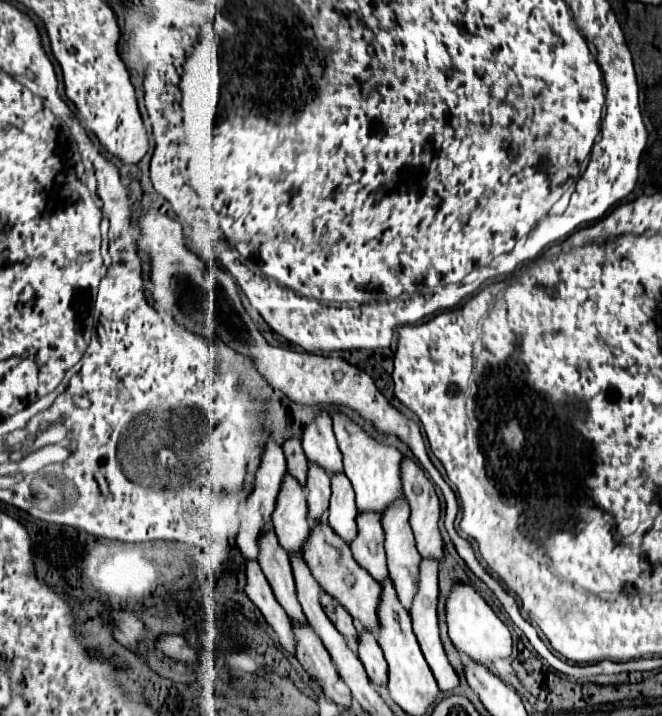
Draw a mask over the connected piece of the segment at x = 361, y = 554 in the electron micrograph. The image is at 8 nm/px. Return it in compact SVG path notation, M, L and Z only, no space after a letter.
M359 514L357 526L359 526L359 534L351 546L353 558L379 584L385 584L389 580L389 566L383 546L385 532L381 526L381 518L377 518L377 514Z

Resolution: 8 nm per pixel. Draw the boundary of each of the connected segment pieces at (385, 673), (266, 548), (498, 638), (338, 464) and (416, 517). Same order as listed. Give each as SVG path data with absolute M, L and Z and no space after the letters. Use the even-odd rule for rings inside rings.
M359 630L359 658L367 670L367 676L375 688L383 688L389 682L389 670L381 646L365 630Z
M269 534L265 542L261 542L261 562L259 566L263 568L263 574L267 576L273 594L277 602L285 608L289 620L299 626L307 626L307 618L303 614L303 608L297 600L297 590L295 590L295 580L293 580L293 568L289 562L289 556L285 556L285 550L277 546L275 534Z
M457 584L447 600L447 626L453 646L471 662L489 668L497 658L511 658L513 642L509 628L497 618L487 602L467 584Z
M323 412L313 420L313 426L309 426L309 430L301 438L301 446L307 460L311 464L321 466L327 476L335 476L343 472L341 452L337 450L329 414Z
M403 458L403 464L401 464L401 482L403 482L405 498L407 498L409 506L411 506L409 524L411 524L411 530L415 534L419 554L425 560L433 558L437 562L443 562L445 550L443 550L443 540L441 540L439 526L437 526L437 522L439 522L439 498L435 494L435 486L429 482L429 478L425 478L425 472L417 466L417 462L407 460L407 458Z

